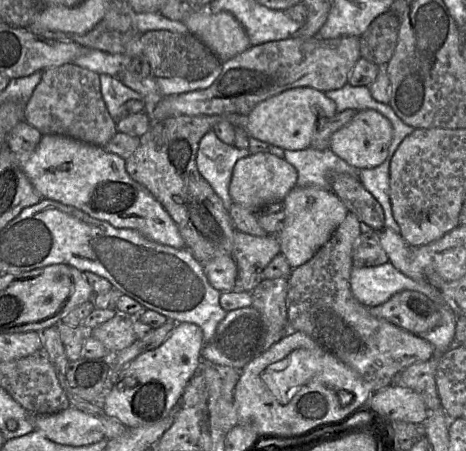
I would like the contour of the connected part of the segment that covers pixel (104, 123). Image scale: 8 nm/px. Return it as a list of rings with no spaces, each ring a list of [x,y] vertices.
[[[73,63],[42,71],[41,81],[25,104],[24,121],[36,128],[42,135],[64,135],[99,147],[104,147],[117,133],[117,122],[111,118],[102,98],[99,74]]]

